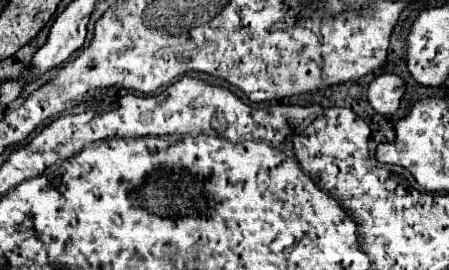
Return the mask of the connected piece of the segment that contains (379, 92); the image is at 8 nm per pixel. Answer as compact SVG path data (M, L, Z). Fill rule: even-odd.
M392 73L380 75L368 85L368 101L374 107L374 111L380 115L396 113L400 109L400 101L404 93L406 93L406 87L402 77Z

